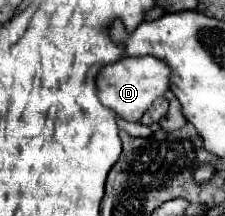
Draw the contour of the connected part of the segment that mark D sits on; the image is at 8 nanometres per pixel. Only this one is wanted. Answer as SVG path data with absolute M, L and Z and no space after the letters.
M125 56L117 62L105 64L95 76L95 84L97 84L97 96L107 108L115 110L121 118L129 122L139 122L145 110L153 104L153 100L169 90L169 68L167 64L161 64L161 60L155 60L151 56L143 58Z

